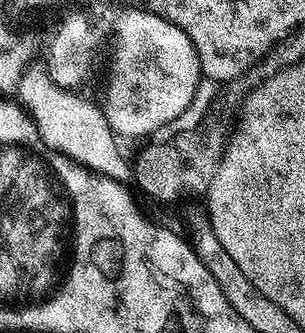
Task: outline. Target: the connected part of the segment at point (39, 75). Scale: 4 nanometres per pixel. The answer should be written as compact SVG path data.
M37 65L29 66L19 81L16 90L16 97L22 109L26 111L32 120L36 132L43 141L46 148L58 154L65 155L72 162L78 163L85 169L107 178L113 182L129 182L132 179L132 163L125 159L118 147L118 137L109 125L109 121L104 115L103 108L98 104L92 103L84 97L76 96L73 90L57 86L48 75L47 68Z

